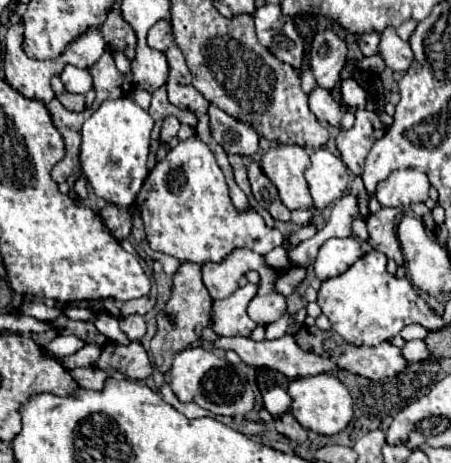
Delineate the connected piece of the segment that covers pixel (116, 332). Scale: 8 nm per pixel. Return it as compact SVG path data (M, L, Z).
M100 313L98 319L94 321L94 325L114 343L120 343L120 345L130 345L130 339L126 337L126 333L120 331L118 327L118 319L116 317L110 317L108 313Z

